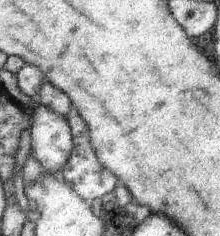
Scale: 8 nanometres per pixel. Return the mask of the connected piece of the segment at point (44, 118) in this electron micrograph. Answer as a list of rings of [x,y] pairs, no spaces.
[[[40,103],[34,112],[32,139],[32,155],[39,160],[43,169],[61,174],[69,164],[75,148],[73,127],[69,119]]]

